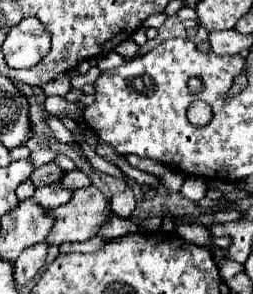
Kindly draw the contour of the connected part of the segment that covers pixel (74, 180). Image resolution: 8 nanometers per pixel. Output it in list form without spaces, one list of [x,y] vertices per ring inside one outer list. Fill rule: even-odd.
[[[78,169],[68,171],[68,173],[64,175],[64,179],[62,179],[62,185],[64,185],[66,189],[80,189],[80,187],[88,187],[90,183],[92,183],[92,179],[90,179],[86,173],[78,171]]]

